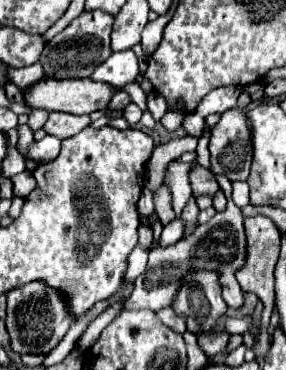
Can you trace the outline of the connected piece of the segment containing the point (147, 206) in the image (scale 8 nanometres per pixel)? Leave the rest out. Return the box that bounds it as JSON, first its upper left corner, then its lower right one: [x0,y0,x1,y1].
[137,187,155,219]

